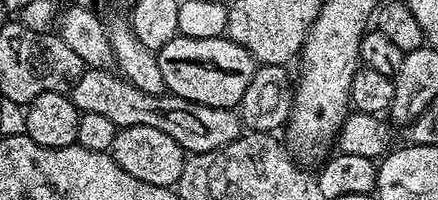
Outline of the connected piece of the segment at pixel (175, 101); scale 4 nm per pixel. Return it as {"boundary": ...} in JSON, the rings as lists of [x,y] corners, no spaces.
{"boundary":[[[85,67],[83,74],[72,84],[70,95],[79,112],[108,118],[116,124],[117,129],[126,126],[154,126],[154,130],[170,134],[170,138],[174,138],[174,142],[178,142],[178,146],[182,146],[188,154],[218,150],[242,135],[239,111],[202,106],[198,102],[190,102],[171,94],[143,93],[124,76],[107,68]]]}

